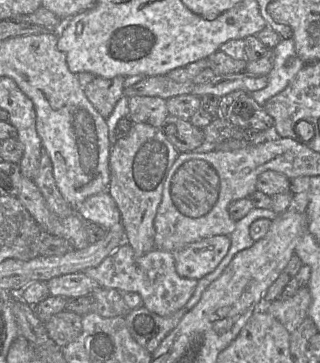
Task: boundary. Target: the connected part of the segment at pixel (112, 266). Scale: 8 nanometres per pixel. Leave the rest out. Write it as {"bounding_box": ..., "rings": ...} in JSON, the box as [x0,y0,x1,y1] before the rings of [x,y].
{"bounding_box":[85,243,198,316],"rings":[[[124,243],[112,254],[107,256],[98,266],[85,269],[88,277],[95,280],[99,287],[125,292],[138,293],[142,298],[142,306],[159,316],[169,316],[183,308],[194,293],[198,280],[183,278],[176,272],[175,252],[154,249],[147,254],[136,258],[132,247]]]}

